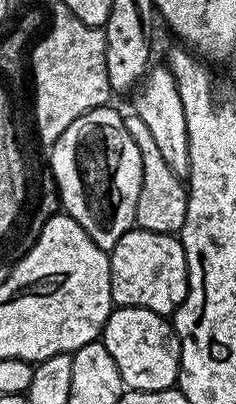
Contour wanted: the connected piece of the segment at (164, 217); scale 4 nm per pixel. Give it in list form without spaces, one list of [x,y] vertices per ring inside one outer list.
[[[125,111],[123,117],[126,130],[130,130],[130,138],[134,138],[134,146],[138,146],[138,154],[142,154],[142,190],[138,190],[135,227],[167,236],[178,234],[186,222],[188,190],[185,181],[174,174],[170,166],[166,166],[166,161],[162,159],[162,153],[158,151],[146,122],[138,118],[136,111]]]

